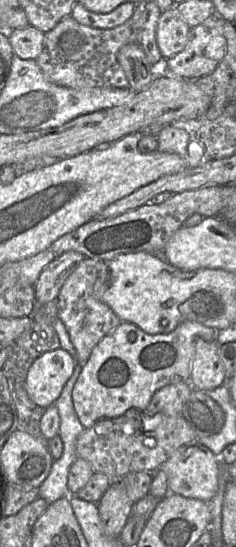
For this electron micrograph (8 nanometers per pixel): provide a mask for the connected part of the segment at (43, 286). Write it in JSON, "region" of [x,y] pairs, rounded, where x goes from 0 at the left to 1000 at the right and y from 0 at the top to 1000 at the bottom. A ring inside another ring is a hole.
{"region":[[[288,459],[203,483],[144,519],[148,547],[161,558],[233,548],[280,510],[356,473],[347,463]]]}

